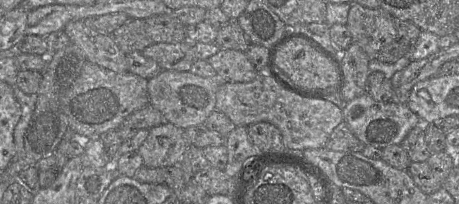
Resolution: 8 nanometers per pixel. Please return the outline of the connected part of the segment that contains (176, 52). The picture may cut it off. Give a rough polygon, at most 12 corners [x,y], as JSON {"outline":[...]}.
{"outline":[[193,42],[156,43],[142,50],[162,70],[190,71]]}

